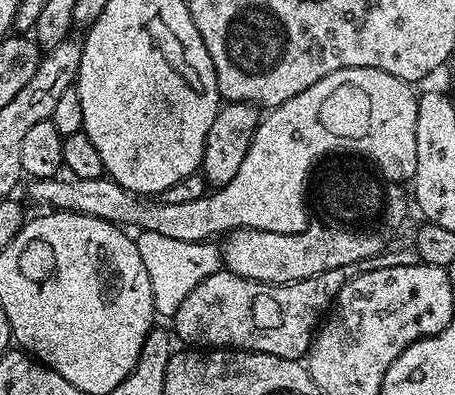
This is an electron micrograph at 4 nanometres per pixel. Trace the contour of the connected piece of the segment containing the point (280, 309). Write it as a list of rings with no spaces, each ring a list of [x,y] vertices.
[[[378,256],[357,265],[324,271],[313,278],[275,285],[241,278],[222,267],[203,279],[203,283],[199,283],[183,303],[179,303],[179,311],[171,319],[171,329],[176,340],[185,341],[181,343],[189,347],[239,349],[301,361],[308,354],[323,318],[337,300],[345,282],[360,273],[382,268],[383,258]]]

